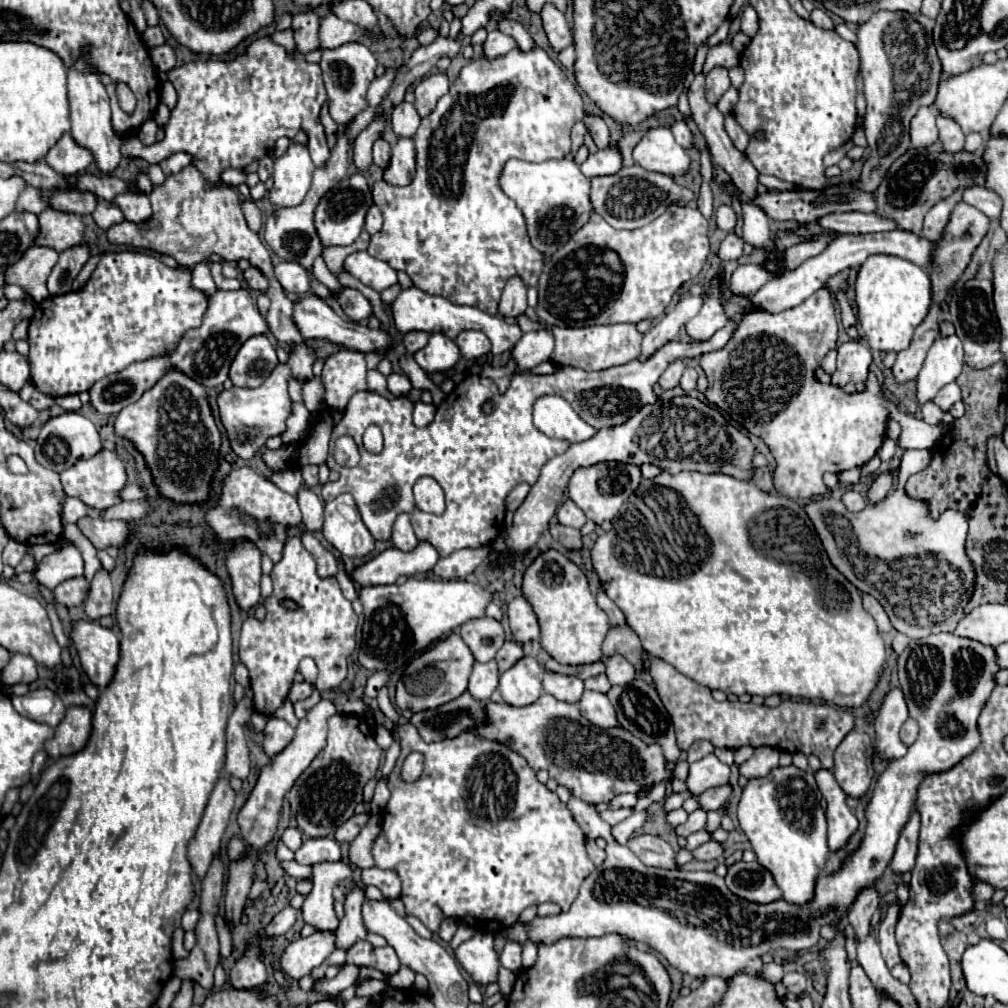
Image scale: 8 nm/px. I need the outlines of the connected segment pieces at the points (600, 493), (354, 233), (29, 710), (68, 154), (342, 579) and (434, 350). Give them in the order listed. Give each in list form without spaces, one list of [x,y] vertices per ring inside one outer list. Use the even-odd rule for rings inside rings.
[[[610,461],[610,463],[600,463],[594,467],[588,467],[588,469],[584,469],[584,467],[576,469],[576,473],[572,475],[572,479],[568,483],[568,495],[584,511],[584,515],[590,521],[600,525],[602,521],[616,517],[616,513],[620,511],[624,501],[638,489],[640,481],[642,481],[640,467]]]
[[[362,173],[352,175],[352,193],[348,195],[350,189],[350,179],[344,177],[334,189],[330,189],[318,203],[316,213],[314,213],[314,225],[318,231],[318,237],[322,241],[322,247],[336,247],[336,245],[352,245],[356,237],[360,235],[364,227],[364,217],[366,211],[372,203],[372,195],[368,189],[368,183]]]
[[[48,688],[29,691],[26,695],[11,699],[18,713],[37,722],[48,723],[50,727],[56,727],[66,711],[58,695]]]
[[[66,131],[60,141],[46,155],[46,163],[52,165],[58,173],[80,173],[94,161],[92,151],[78,145],[72,135]]]
[[[340,563],[340,571],[338,571],[338,583],[340,583],[340,589],[342,589],[342,593],[344,593],[344,597],[348,599],[348,601],[354,601],[356,599],[356,587],[354,587],[354,583],[348,579],[348,575],[346,575],[346,571],[344,571],[344,565]]]
[[[436,333],[430,337],[424,349],[414,353],[414,359],[426,373],[442,373],[456,365],[460,351],[456,349],[456,343],[452,339]]]

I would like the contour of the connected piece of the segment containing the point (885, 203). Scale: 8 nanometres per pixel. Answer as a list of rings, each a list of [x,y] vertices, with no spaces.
[[[938,147],[908,149],[902,157],[898,157],[892,163],[880,189],[876,191],[876,215],[896,221],[898,229],[902,231],[920,235],[924,213],[928,213],[928,209],[936,205],[936,201],[950,197],[958,185],[964,185],[964,187],[982,185],[984,175],[986,175],[986,169],[982,161],[982,149],[978,149],[976,153],[960,151],[954,155],[944,153]]]

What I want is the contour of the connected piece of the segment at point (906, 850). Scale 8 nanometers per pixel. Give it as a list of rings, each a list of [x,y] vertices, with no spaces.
[[[912,811],[910,819],[902,827],[902,833],[900,833],[894,857],[892,857],[892,869],[898,875],[912,871],[912,867],[914,867],[914,859],[916,859],[916,851],[918,851],[918,847],[916,847],[918,829],[920,829],[920,815],[916,811]]]

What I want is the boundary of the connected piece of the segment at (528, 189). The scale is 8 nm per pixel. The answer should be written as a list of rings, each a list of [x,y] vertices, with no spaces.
[[[508,159],[500,171],[502,191],[516,201],[528,223],[528,235],[536,249],[544,255],[552,255],[576,229],[580,229],[590,213],[590,179],[580,173],[580,167],[572,159],[550,159],[542,163],[530,163],[520,159]]]

